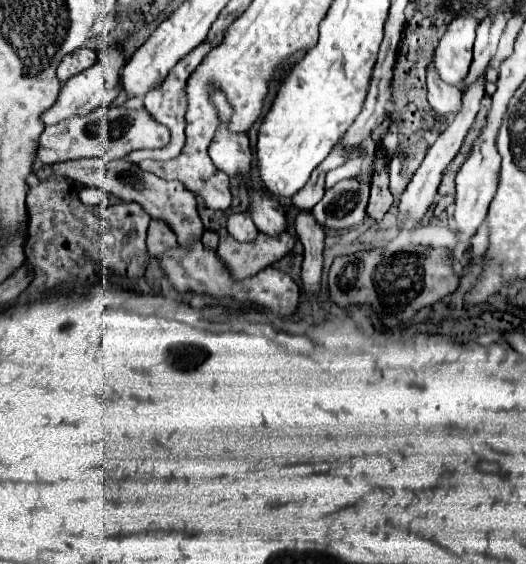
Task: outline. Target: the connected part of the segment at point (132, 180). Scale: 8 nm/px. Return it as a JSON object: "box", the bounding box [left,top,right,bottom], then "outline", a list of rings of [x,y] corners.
{"box":[36,158,204,244],"outline":[[[88,158],[88,160],[70,160],[70,162],[62,162],[62,164],[52,164],[52,166],[44,166],[44,168],[36,170],[38,178],[50,178],[54,174],[64,174],[70,180],[80,182],[82,186],[102,188],[108,194],[114,194],[116,198],[120,198],[124,202],[138,202],[152,218],[164,218],[164,222],[168,222],[172,226],[172,230],[176,232],[180,244],[188,242],[190,238],[200,238],[204,232],[202,220],[196,210],[194,194],[190,190],[186,190],[182,186],[182,182],[162,180],[152,172],[140,170],[138,164],[132,164],[126,160],[104,162],[100,158]]]}

